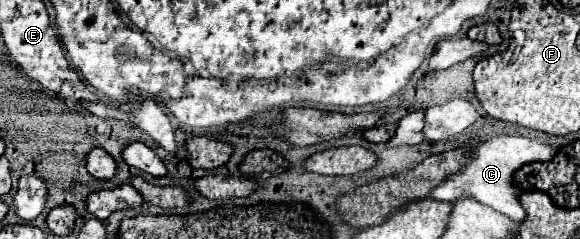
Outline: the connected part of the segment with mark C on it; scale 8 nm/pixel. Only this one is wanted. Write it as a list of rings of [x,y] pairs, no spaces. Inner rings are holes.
[[[493,137],[485,143],[479,143],[471,155],[471,159],[467,159],[465,167],[461,173],[451,175],[445,183],[441,183],[439,187],[435,187],[435,191],[431,193],[433,199],[441,199],[441,201],[459,201],[459,199],[477,199],[479,203],[507,215],[509,219],[523,223],[525,221],[525,211],[521,207],[519,195],[521,191],[515,187],[513,183],[513,175],[515,171],[519,171],[523,165],[527,163],[543,163],[543,161],[551,161],[555,155],[555,151],[539,141],[531,141],[527,137]]]

